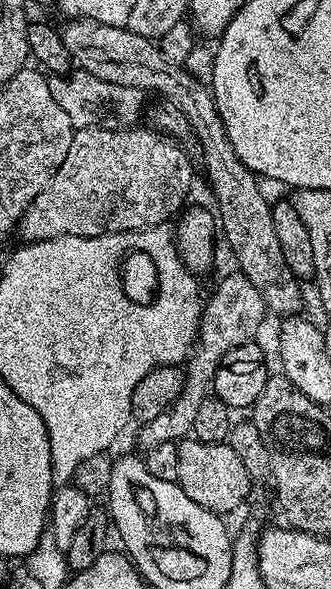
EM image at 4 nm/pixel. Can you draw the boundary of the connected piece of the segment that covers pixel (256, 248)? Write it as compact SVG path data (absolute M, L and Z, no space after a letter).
M77 17L69 21L71 23L67 27L61 28L62 40L68 48L71 60L81 70L112 85L129 85L131 89L140 89L147 93L155 91L167 99L170 107L184 113L191 127L196 129L197 146L202 146L202 167L206 170L210 191L218 202L216 215L220 220L220 231L221 234L222 231L226 234L226 243L238 262L237 270L248 277L252 285L256 285L271 316L297 316L302 307L303 284L284 262L284 252L280 249L276 225L272 221L274 209L271 200L266 200L259 176L249 171L236 157L236 149L232 149L232 141L218 112L218 106L214 104L213 90L207 84L205 87L190 69L164 61L155 40L140 37L125 25L113 27Z

